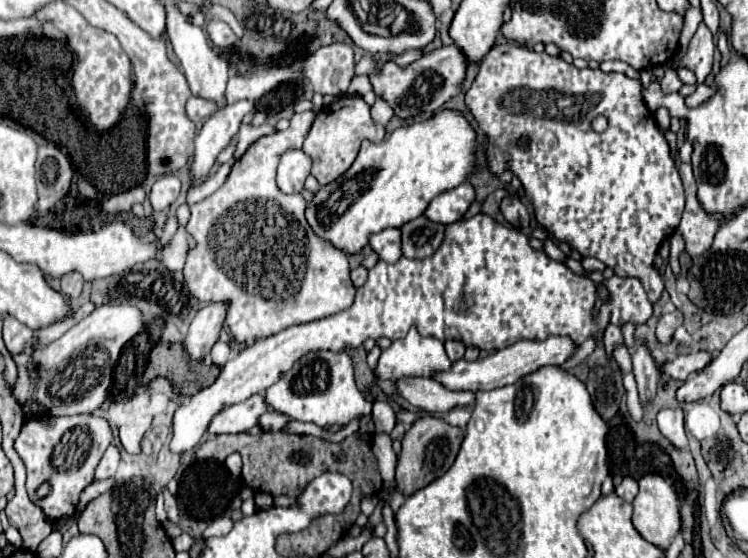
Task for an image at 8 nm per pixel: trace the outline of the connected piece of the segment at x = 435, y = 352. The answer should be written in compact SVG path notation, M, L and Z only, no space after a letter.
M411 329L407 337L393 341L379 357L375 375L383 379L399 379L407 375L427 377L431 369L447 369L451 365L443 343L439 339L421 337L417 329Z

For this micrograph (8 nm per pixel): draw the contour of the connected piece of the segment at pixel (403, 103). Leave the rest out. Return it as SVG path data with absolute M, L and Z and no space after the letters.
M449 45L425 53L419 61L411 63L407 69L399 69L393 61L385 61L381 73L371 75L369 81L377 97L383 97L393 107L395 115L407 119L413 117L413 93L415 93L415 115L417 113L433 115L437 109L441 109L443 103L447 103L451 97L455 97L461 91L461 85L467 75L467 67L469 61L465 53L457 45Z

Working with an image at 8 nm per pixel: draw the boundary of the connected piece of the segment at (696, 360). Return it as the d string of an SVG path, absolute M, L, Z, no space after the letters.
M699 351L699 353L691 353L691 355L679 355L671 363L665 363L661 369L663 369L663 373L671 375L673 379L685 381L689 375L703 371L711 361L713 361L713 353Z

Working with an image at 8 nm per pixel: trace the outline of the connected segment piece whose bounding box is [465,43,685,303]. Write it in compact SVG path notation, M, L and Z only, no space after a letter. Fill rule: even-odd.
M505 43L505 45L495 45L487 53L487 57L481 61L481 69L479 69L471 89L465 93L465 103L467 103L469 111L473 113L473 117L479 121L479 125L483 127L483 131L487 133L491 171L499 175L505 169L505 165L509 165L509 169L521 179L523 189L525 189L525 193L527 193L527 197L529 197L529 201L535 209L539 225L545 227L549 233L553 233L557 237L557 241L569 243L581 255L595 257L595 259L603 261L607 267L611 267L621 277L637 277L643 283L645 291L649 293L649 301L655 303L661 297L665 285L663 285L663 277L659 275L659 271L653 269L653 259L659 251L659 245L673 235L673 231L677 229L677 225L681 221L681 213L683 213L683 205L685 205L685 193L683 193L683 185L681 185L681 179L679 179L675 159L671 157L669 141L659 131L655 117L649 113L647 105L641 99L641 83L633 81L633 79L627 79L625 75L617 75L617 73L605 75L599 69L581 69L579 71L575 65L567 65L559 57L551 57L547 53L535 53L533 49L529 49L525 45ZM597 115L605 115L609 119L609 127L607 127L605 133L595 133L589 125L591 119L597 117Z

